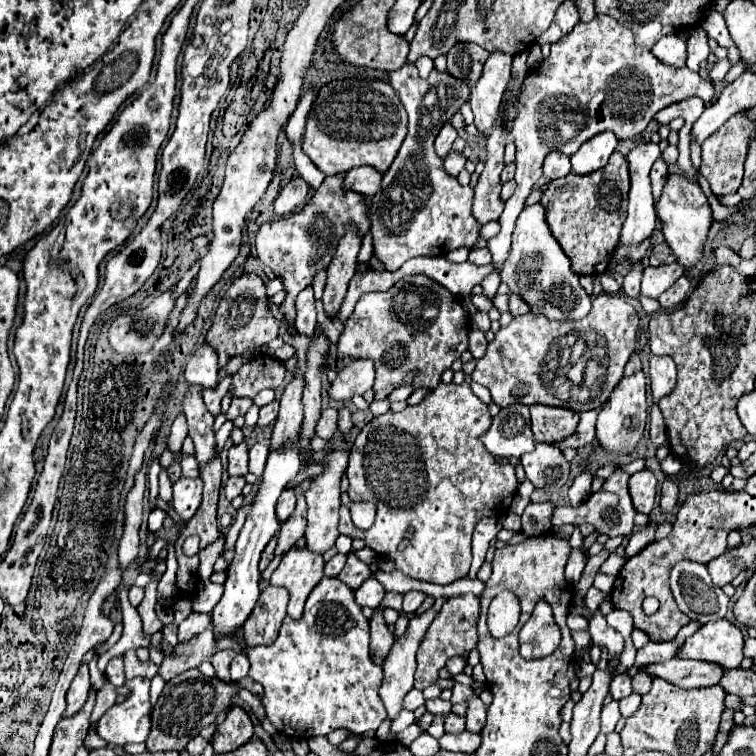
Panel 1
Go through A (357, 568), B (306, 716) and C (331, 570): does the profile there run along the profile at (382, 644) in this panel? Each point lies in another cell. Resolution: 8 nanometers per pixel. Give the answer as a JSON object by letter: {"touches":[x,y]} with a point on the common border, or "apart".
{"A":"apart","B":{"touches":[369,648]},"C":"apart"}

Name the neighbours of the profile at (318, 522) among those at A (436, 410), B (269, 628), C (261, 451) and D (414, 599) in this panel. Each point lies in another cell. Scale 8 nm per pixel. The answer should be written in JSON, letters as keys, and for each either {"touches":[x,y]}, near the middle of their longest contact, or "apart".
{"A":{"touches":[338,519]},"B":"apart","C":"apart","D":"apart"}

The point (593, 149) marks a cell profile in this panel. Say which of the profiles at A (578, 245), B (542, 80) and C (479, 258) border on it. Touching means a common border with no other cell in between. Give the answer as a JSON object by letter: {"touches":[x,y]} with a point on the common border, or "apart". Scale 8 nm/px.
{"A":{"touches":[595,170]},"B":{"touches":[596,135]},"C":"apart"}

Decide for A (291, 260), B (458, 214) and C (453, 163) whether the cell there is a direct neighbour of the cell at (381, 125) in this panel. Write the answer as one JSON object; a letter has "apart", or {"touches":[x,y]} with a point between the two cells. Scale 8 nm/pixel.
{"A":{"touches":[335,174]},"B":{"touches":[406,123]},"C":"apart"}

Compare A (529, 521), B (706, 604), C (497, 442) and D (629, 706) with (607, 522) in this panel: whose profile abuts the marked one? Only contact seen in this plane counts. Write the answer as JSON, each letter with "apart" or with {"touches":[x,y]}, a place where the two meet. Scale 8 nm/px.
{"A":{"touches":[551,516]},"B":"apart","C":"apart","D":"apart"}

